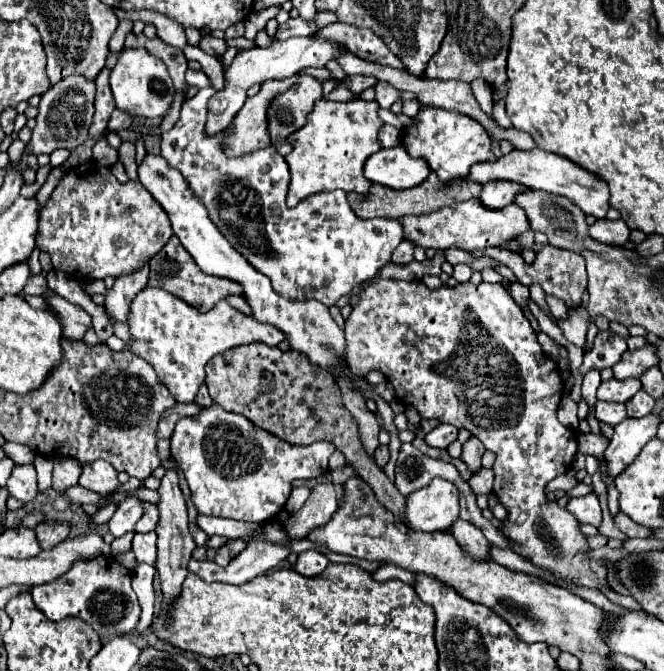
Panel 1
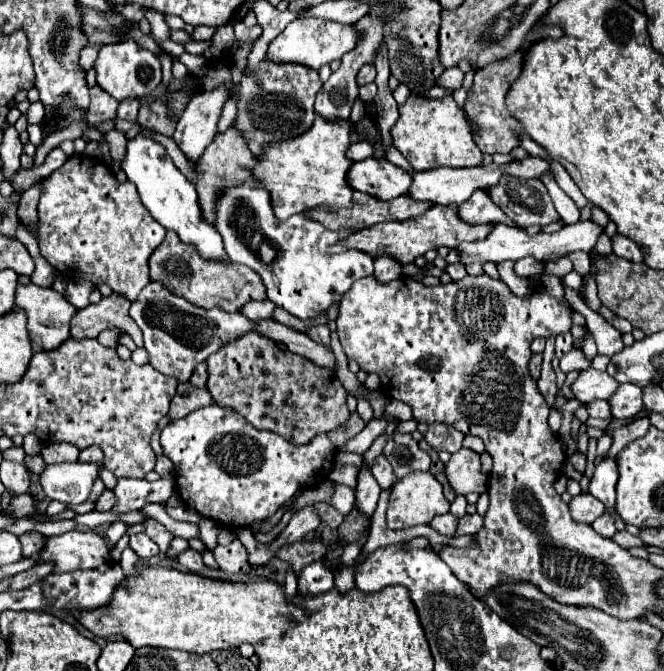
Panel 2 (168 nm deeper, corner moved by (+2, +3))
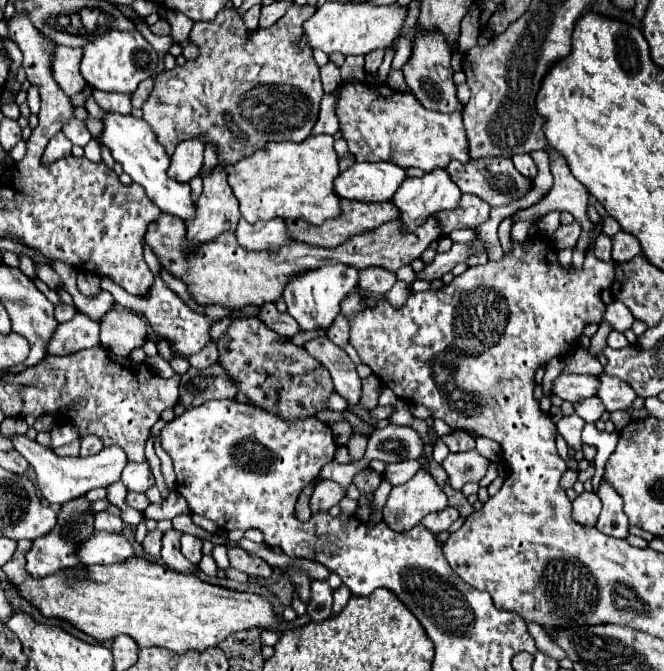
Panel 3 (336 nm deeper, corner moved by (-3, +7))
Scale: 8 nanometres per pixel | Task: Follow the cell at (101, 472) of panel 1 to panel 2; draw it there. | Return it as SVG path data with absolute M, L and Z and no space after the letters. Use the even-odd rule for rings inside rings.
M88 447L88 449L84 449L84 451L80 451L80 457L78 457L78 461L98 461L98 467L102 469L102 461L104 461L104 453L102 453L102 449L100 447Z

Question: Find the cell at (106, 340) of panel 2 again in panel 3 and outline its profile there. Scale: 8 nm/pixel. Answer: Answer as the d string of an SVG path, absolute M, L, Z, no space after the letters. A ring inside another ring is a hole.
M111 309L101 319L101 345L115 353L117 357L129 357L129 353L137 347L143 347L147 341L147 319L139 317L137 313L131 313L127 309Z

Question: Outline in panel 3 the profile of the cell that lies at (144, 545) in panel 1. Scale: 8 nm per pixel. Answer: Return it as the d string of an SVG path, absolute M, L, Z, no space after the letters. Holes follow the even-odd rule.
M153 529L153 531L147 533L145 541L141 543L147 555L151 555L151 557L155 557L155 559L161 557L161 537L163 537L163 533L161 533L159 529Z

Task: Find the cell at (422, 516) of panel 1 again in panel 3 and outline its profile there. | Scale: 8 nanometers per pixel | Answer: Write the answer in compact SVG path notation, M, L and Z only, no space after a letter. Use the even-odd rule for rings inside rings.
M419 471L411 481L395 485L383 505L383 521L393 531L415 527L425 515L447 507L447 497L427 471Z

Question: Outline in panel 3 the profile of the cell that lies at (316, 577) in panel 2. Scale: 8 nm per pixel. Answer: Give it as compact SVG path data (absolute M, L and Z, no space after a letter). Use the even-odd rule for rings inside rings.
M313 581L311 585L311 605L307 607L307 615L311 621L325 621L331 615L333 605L333 589L327 581Z

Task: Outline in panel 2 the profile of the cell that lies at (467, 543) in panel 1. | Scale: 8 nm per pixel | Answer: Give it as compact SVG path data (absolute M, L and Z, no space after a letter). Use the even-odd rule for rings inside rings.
M446 513L446 515L438 515L438 517L434 517L432 523L430 523L430 527L436 529L438 533L442 533L442 535L454 537L458 525L456 525L456 517L454 517L452 513Z

